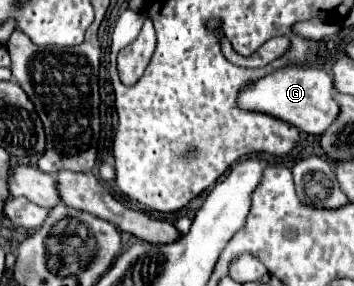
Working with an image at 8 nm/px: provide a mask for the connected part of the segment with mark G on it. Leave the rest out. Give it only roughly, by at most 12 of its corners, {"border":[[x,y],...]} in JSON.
{"border":[[288,64],[240,90],[238,106],[324,134],[332,76]]}

